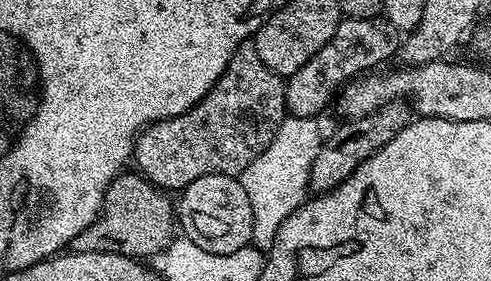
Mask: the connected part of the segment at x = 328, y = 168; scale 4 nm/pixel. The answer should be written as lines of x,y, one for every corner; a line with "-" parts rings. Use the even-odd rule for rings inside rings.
402,99
388,101
370,116
345,120
345,125
338,126
332,134
328,133
323,138
321,149
310,167
309,190
316,195
329,193
334,187
350,179
350,175
354,175
354,171
362,162
370,159
370,155
382,151
382,147
386,147
386,143
390,143
390,139
394,139
394,135
398,135
398,131
408,125
411,119
411,104

